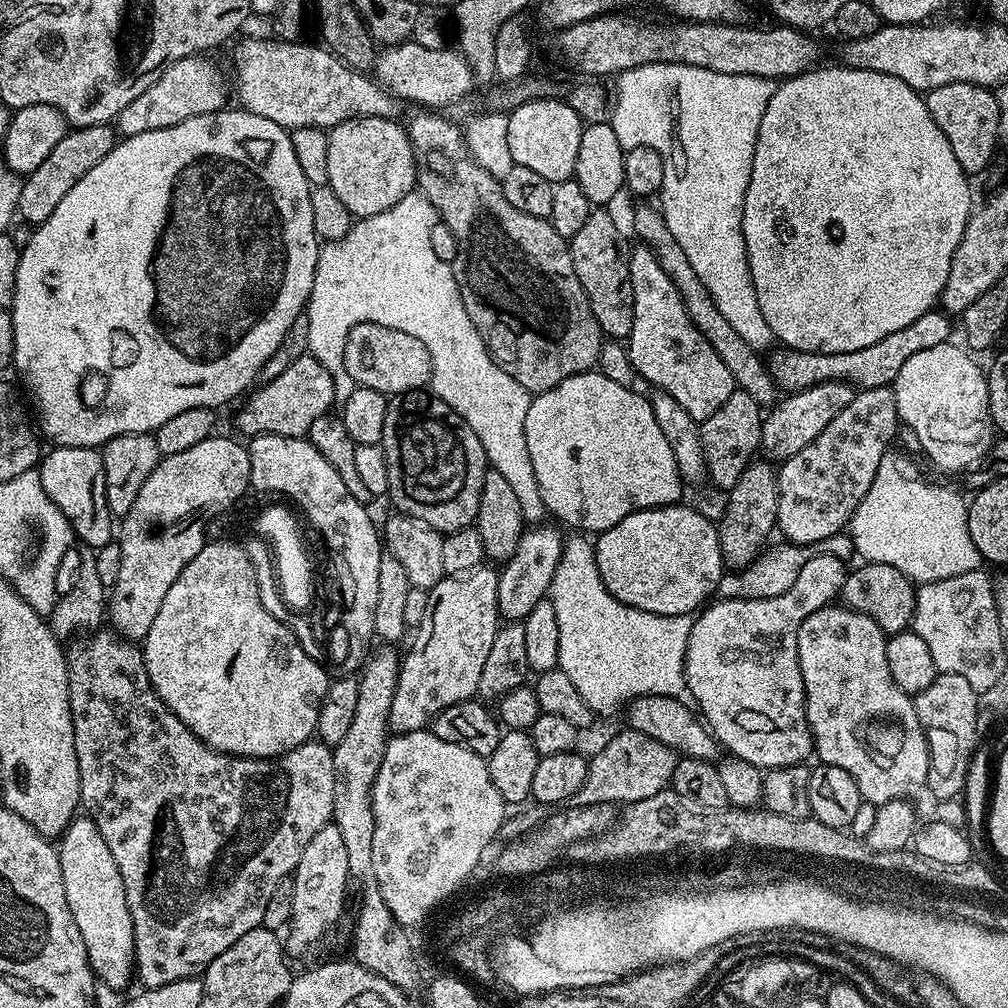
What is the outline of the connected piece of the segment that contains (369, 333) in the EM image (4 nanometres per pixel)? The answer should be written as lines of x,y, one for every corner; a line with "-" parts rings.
361,322
353,326
346,338
344,365
353,385
385,394
412,394
429,383
434,375
430,350
414,334
402,334
390,326

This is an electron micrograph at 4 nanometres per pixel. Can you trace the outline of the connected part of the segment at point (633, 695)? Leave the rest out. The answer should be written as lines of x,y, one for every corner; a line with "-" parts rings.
572,534
565,539
558,570
554,570
550,599
558,620
558,667
574,682
582,702
586,702
597,717
612,716
620,707
623,709
629,702
643,700
645,696
679,697
680,691
685,691
684,655
693,617
659,616
618,602
618,598
606,590
602,574
598,574
596,550
587,535

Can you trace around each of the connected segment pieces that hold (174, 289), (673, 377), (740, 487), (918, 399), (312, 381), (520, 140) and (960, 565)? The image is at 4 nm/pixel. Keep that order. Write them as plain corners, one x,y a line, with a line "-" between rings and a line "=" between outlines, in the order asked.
221,110
202,114
194,118
186,118
182,122
178,122
178,126
170,126
162,130
146,130
146,134
123,137
112,147
110,154
106,154
106,158
102,158
102,162
98,162
98,166
94,166
94,170
90,170
90,174
86,174
86,178
78,181
74,190
70,190
70,194
66,194
66,198
62,198
62,202
58,202
58,210
54,210
54,214
50,214
50,218
46,218
46,222
42,222
33,231
36,233
29,238
28,245
26,243
23,245
18,262
16,293
10,309
14,322
14,358
12,362
15,371
20,371
20,376
24,379
24,384
28,387
28,392
32,395
37,410
40,411
38,428
45,441
53,440
51,443
61,448
99,449
110,438
127,432
155,433
156,428
162,426
162,422
174,418
174,414
182,414
182,410
194,410
194,406
219,409
220,404
230,403
235,396
243,397
259,377
266,358
270,358
270,354
274,354
274,350
278,350
278,342
282,342
282,338
286,338
286,330
290,330
290,326
294,326
294,318
301,316
307,309
308,299
314,286
314,270
318,266
318,254
322,247
314,230
314,210
310,207
310,194
313,187
308,183
306,174
302,174
302,166
298,166
298,154
294,154
289,129
278,126
278,122
270,122
270,118
262,118
253,112
228,111
=
643,246
631,249
628,269
634,290
634,326
628,335
626,347
637,377
641,381
645,380
646,383
653,384
651,386
653,389
670,394
670,398
674,398
674,402
678,402
678,406
682,406
682,410
686,410
686,414
690,414
690,418
694,418
697,422
710,418
716,413
718,406
722,406
722,402
726,402
726,398
730,398
730,394
737,391
730,370
726,370
726,362
718,358
718,350
714,350
714,346
706,342
698,326
690,322
690,314
686,314
686,306
682,298
674,282
670,282
670,274
662,270
658,258
650,249
=
763,463
749,464
746,470
742,470
740,481
726,492
728,505
724,508
724,517
718,520
718,531
722,558
725,565
732,570
747,568
757,556
761,555
765,547
764,539
777,527
779,496
777,469
771,463
=
940,343
914,354
892,385
899,421
913,428
923,455
948,472
960,472
981,463
996,440
996,427
989,414
987,375
963,347
954,344
=
305,354
302,358
298,358
298,362
294,362
294,366
290,366
290,370
278,374
274,382
260,384
243,401
245,404
241,406
240,413
236,416
236,428
241,432
239,435
244,438
262,434
304,438
307,437
310,425
316,419
329,415
331,408
328,407
334,404
335,400
334,382
330,374
322,366
322,362
315,360
311,354
=
537,98
527,100
507,113
506,142
510,146
513,164
526,166
541,178
557,184
575,177
578,162
578,142
582,142
585,125
568,104
567,99
=
892,454
878,466
870,490
851,518
851,530
852,544
861,561
894,566
917,585
967,574
982,564
978,546
970,538
966,500
940,484
911,476

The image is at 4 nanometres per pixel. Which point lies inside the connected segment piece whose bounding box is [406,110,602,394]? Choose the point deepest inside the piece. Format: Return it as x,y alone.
515,272

